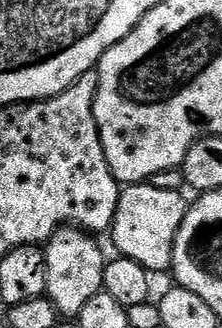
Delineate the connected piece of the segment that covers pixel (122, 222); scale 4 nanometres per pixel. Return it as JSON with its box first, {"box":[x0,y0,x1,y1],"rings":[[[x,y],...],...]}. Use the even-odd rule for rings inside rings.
{"box":[112,181,188,273],"rings":[[[149,181],[127,186],[119,194],[118,204],[116,205],[116,217],[114,218],[114,226],[112,228],[114,247],[118,250],[115,252],[119,256],[144,265],[146,270],[151,273],[157,273],[157,271],[169,272],[172,267],[172,253],[174,252],[176,233],[180,229],[180,221],[184,221],[188,206],[187,200],[182,200],[182,197],[184,197],[182,191],[156,189]]]}

